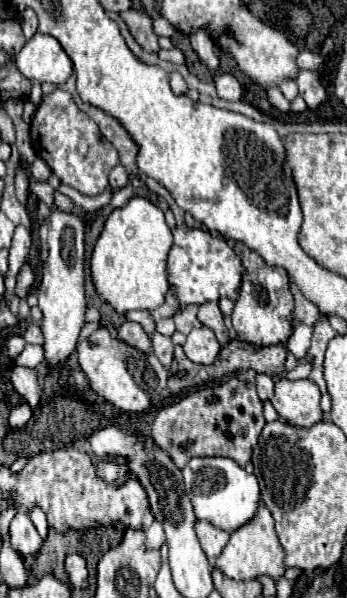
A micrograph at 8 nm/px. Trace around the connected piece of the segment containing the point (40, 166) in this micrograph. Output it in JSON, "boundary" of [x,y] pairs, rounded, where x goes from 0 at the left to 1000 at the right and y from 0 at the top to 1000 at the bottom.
{"boundary":[[[101,264],[95,268],[95,274],[89,274],[89,288],[95,288],[95,294],[107,298],[107,301],[135,301],[141,294],[147,294],[147,284],[141,284],[141,278],[135,278],[135,271],[124,268],[124,264]]]}

